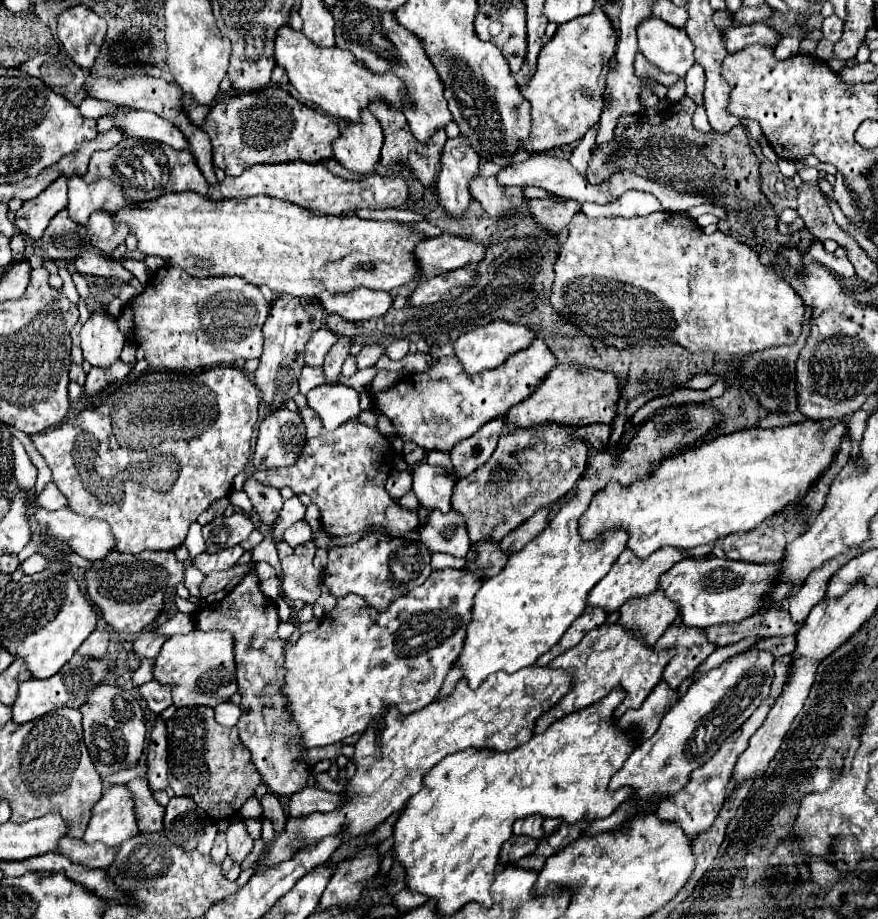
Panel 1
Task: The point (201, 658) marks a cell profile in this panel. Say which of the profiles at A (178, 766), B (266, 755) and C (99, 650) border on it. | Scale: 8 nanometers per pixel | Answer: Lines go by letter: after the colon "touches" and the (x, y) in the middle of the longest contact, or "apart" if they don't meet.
A: touches (195, 705)
B: touches (233, 649)
C: apart

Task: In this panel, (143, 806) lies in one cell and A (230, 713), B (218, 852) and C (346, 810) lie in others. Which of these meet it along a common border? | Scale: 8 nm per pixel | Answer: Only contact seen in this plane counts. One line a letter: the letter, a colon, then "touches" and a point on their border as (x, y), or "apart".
A: apart
B: apart
C: apart

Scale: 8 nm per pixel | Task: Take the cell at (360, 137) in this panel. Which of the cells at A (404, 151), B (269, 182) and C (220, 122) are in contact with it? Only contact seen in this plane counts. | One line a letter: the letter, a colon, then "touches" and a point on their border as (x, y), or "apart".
A: touches (382, 134)
B: touches (370, 174)
C: touches (332, 144)

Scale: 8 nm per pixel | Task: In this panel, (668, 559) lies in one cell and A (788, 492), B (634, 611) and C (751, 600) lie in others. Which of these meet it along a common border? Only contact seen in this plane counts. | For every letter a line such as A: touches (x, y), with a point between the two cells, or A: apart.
A: touches (652, 552)
B: touches (638, 596)
C: touches (668, 570)

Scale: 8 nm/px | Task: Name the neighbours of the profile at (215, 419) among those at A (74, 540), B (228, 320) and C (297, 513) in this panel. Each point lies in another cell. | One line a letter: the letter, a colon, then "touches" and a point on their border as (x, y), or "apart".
A: touches (97, 518)
B: touches (191, 370)
C: apart

